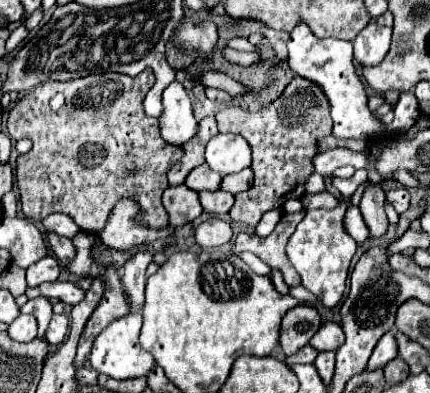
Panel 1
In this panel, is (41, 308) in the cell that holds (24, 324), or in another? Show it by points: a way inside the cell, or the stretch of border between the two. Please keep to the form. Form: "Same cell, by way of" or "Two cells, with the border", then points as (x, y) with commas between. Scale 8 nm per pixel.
Two cells, with the border (21, 314), (33, 315), (33, 318), (36, 318), (38, 328), (37, 338)

